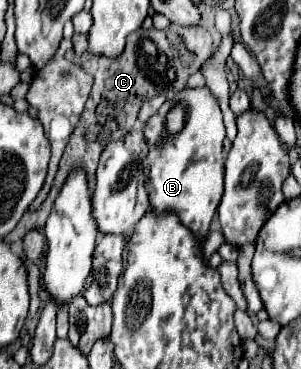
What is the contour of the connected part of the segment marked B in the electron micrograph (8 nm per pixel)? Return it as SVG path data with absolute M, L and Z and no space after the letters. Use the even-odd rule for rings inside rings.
M207 87L183 89L181 93L173 95L145 125L145 141L149 153L143 165L147 175L151 207L155 213L175 211L181 223L189 231L193 231L195 237L207 235L211 219L223 195L223 171L225 171L223 139L225 139L225 127L221 109L215 95ZM175 105L183 107L185 125L177 135L171 135L165 129L165 117Z

